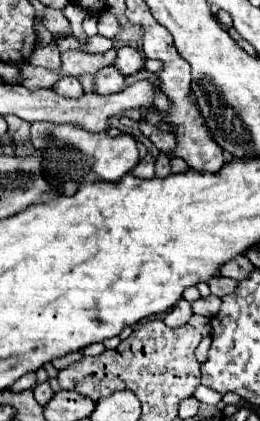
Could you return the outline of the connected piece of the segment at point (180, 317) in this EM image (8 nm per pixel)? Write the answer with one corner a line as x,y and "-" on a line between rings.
180,299
180,301
178,301
178,303
176,303
168,313
166,313
164,323
166,323
168,327
182,327
182,325
188,323
190,317
192,317
190,303
184,301
184,299

